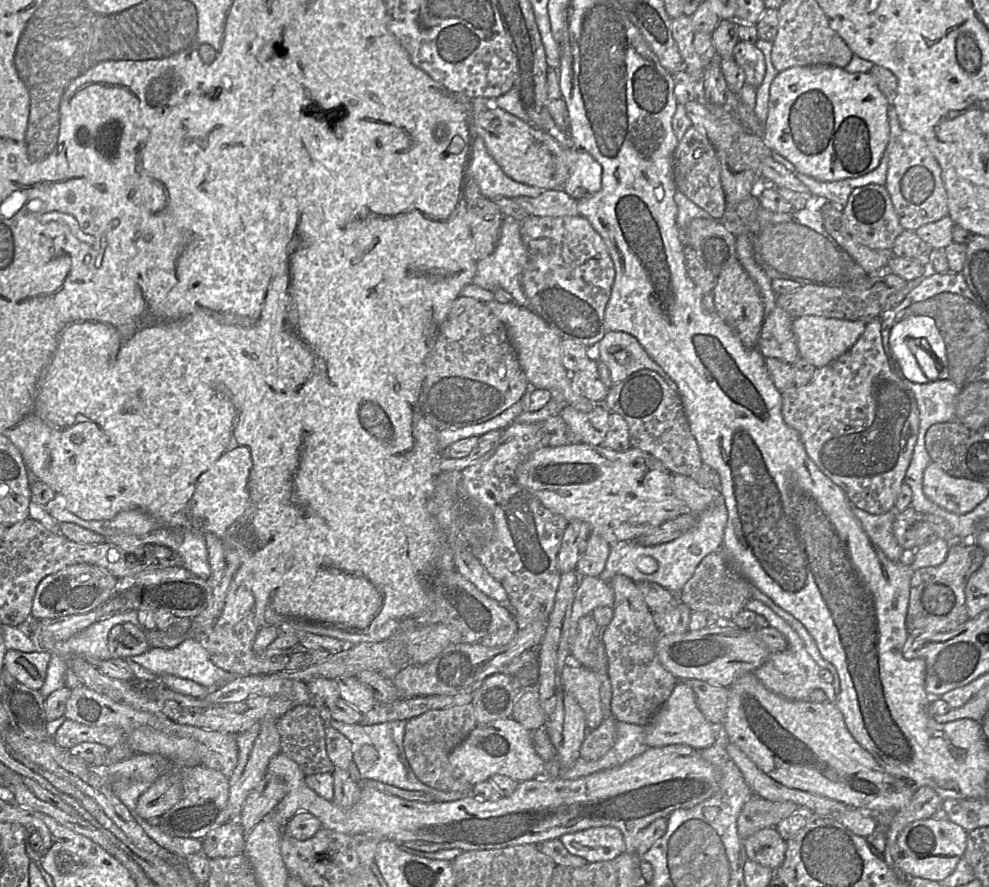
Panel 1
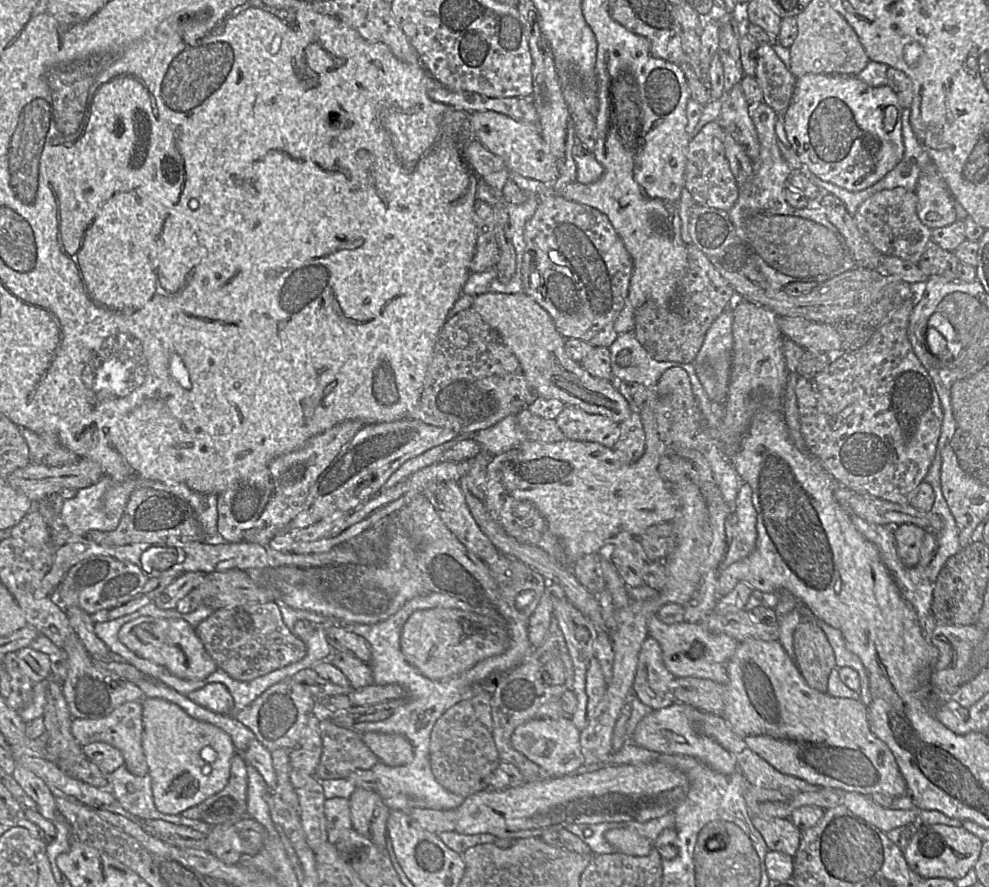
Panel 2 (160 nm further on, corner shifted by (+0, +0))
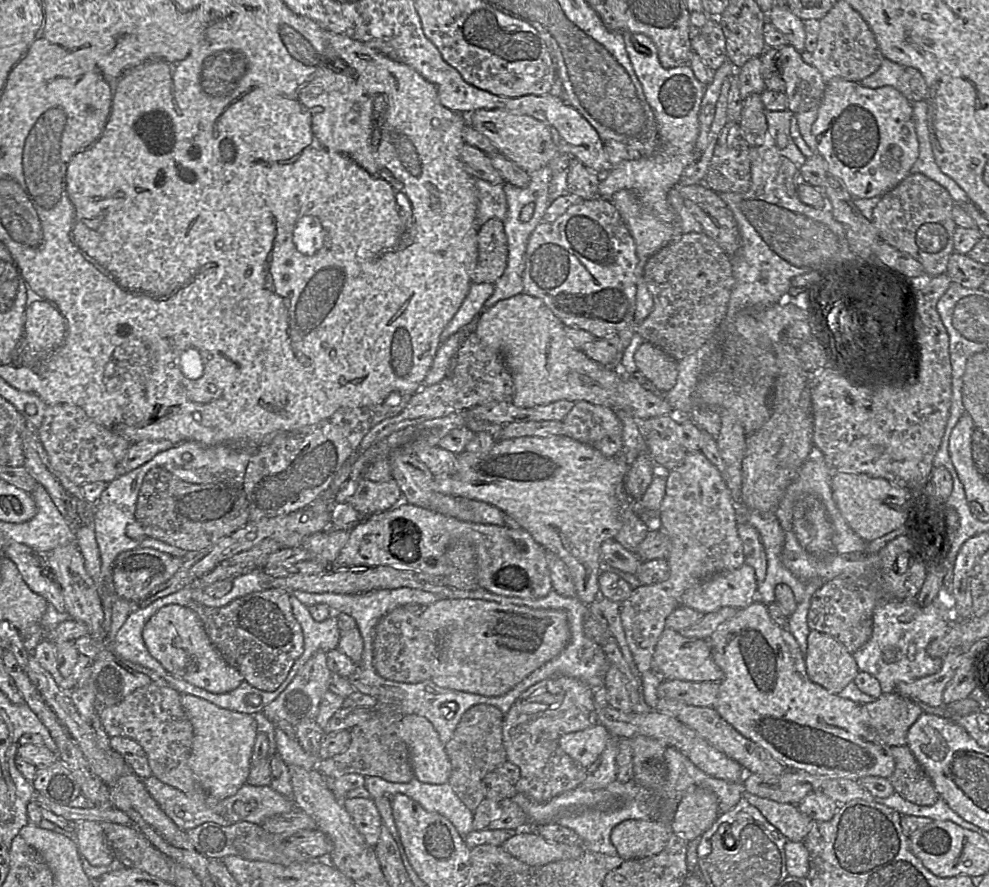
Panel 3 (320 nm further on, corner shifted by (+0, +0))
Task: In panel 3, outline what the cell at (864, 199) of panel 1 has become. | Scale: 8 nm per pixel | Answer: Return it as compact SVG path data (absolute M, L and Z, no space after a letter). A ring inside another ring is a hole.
M911 173L881 196L873 210L871 222L881 240L911 255L922 265L927 275L936 276L946 273L949 257L954 252L953 233L957 227L952 217L954 205L954 200L943 186L921 173Z

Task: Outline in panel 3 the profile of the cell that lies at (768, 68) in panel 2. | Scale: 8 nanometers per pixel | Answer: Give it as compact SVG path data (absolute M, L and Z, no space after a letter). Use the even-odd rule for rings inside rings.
M791 45L771 49L777 52L777 66L786 85L788 110L797 114L818 108L827 83L821 73L806 63Z

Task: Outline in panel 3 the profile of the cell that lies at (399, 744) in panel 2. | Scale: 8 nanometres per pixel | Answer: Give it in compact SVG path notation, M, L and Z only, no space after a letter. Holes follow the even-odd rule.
M406 715L394 723L393 734L408 747L415 779L425 784L448 784L451 763L437 731L426 718Z

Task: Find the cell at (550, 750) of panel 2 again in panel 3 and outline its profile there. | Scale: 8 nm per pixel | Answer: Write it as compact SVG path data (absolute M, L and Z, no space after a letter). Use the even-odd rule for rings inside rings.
M595 724L585 730L563 735L559 745L566 754L587 769L604 751L611 738L606 727Z

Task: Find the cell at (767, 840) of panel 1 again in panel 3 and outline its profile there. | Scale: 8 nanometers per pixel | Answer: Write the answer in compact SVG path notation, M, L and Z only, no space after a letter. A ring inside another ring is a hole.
M747 792L744 798L756 807L788 841L804 842L812 820L800 812L797 805L779 803Z

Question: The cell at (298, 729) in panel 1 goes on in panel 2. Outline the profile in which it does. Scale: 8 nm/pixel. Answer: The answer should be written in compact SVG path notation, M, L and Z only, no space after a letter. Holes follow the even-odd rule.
M322 717L319 724L319 731L322 754L314 775L321 781L347 779L354 771L370 771L380 761L366 745L362 735L349 728L337 726L329 717Z

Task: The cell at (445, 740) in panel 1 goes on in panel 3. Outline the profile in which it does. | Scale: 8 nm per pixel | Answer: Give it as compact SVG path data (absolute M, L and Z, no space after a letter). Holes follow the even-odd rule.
M474 705L462 715L452 738L444 745L451 763L448 785L472 812L486 799L483 783L486 775L507 761L503 745L503 717L503 713L492 705Z

